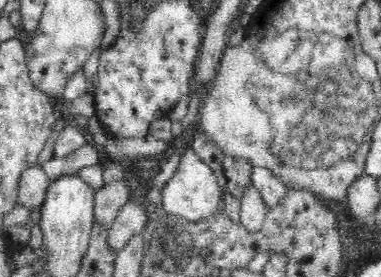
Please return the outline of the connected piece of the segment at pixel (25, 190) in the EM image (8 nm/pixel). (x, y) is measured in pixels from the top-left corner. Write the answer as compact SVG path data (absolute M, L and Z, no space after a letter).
M39 165L29 167L20 177L18 203L29 209L41 206L49 184L50 179L42 169L39 169Z

